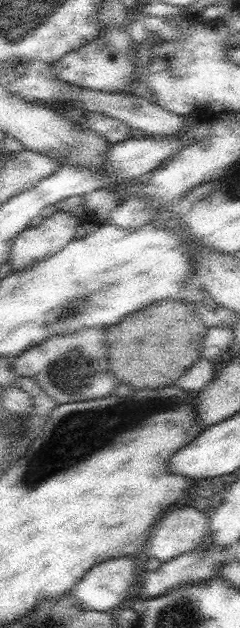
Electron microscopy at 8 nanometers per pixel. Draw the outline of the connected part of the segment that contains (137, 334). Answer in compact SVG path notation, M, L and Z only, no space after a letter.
M182 298L165 299L151 303L124 318L124 321L115 324L116 327L107 327L108 343L110 343L110 367L112 373L130 383L136 389L163 388L176 384L179 379L198 361L202 354L202 347L208 327L196 308Z

